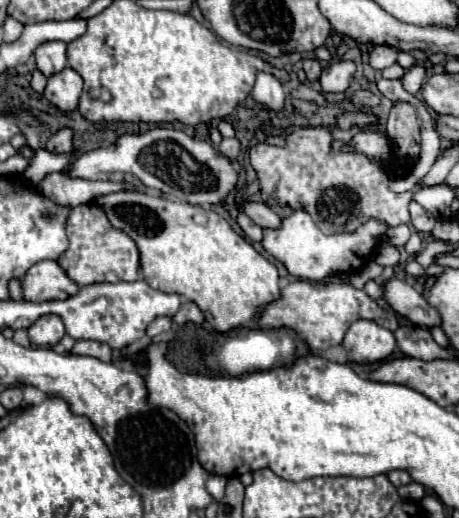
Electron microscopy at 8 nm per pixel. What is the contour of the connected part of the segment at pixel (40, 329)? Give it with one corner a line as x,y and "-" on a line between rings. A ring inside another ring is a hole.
44,315
28,329
28,339
38,347
52,347
64,337
64,333
64,323
58,315

